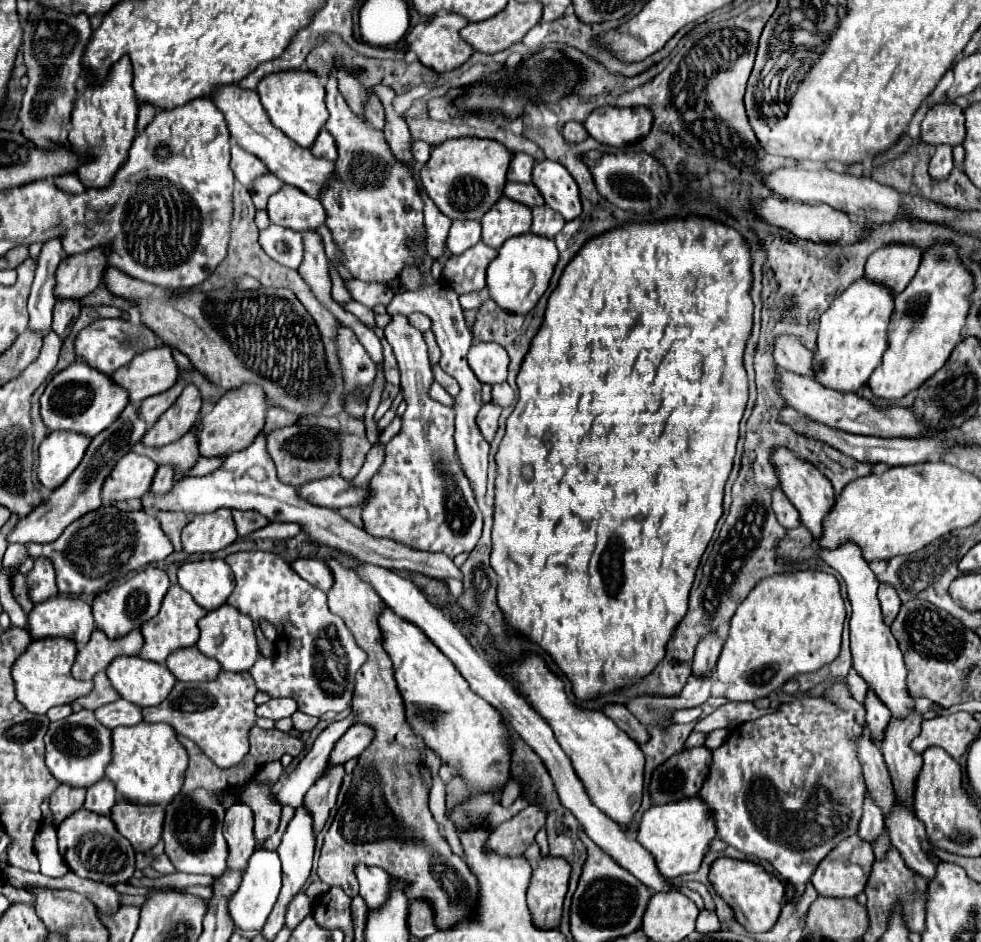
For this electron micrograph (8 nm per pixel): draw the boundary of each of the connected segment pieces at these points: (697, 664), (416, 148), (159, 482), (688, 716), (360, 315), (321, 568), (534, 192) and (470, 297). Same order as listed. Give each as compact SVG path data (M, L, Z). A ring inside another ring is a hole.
M718 634L714 636L706 636L706 640L702 640L702 644L698 644L696 648L696 656L694 656L694 664L692 664L692 676L706 676L710 672L714 672L716 660L720 656L720 638Z
M414 142L414 146L412 146L412 154L414 154L414 158L416 158L416 162L418 162L420 168L428 162L428 158L430 158L430 150L432 150L432 146L430 146L428 142Z
M164 464L156 472L152 488L154 488L154 492L166 492L166 488L170 488L170 484L174 484L174 466Z
M701 708L678 710L678 712L674 714L674 722L694 722L700 718L701 713Z
M351 300L349 303L343 305L342 307L346 311L354 314L360 321L366 324L366 326L368 326L369 328L372 329L373 327L376 326L374 313L372 312L372 310L368 309L364 305L354 300ZM349 303L356 303L356 304L349 304Z
M298 558L290 564L290 568L304 580L308 580L310 584L314 584L316 588L320 588L322 592L330 590L332 586L332 576L330 576L330 568L316 558Z
M506 182L506 188L504 188L504 194L510 198L510 200L544 200L542 194L538 192L538 188L534 184L516 184L516 182Z
M468 292L468 294L460 294L460 304L464 310L470 310L470 308L480 308L482 306L482 298L480 298L480 292Z

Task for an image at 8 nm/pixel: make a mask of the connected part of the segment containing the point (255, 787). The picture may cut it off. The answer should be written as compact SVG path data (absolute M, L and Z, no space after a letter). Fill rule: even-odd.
M256 782L248 784L240 792L240 800L248 804L254 812L254 836L258 842L256 846L262 848L262 844L276 832L282 808L270 796L270 786L260 786Z

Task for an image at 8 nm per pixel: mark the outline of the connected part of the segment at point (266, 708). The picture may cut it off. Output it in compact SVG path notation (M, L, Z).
M274 698L274 700L268 700L266 704L258 706L256 714L262 716L262 718L282 720L282 718L292 716L296 710L298 710L298 706L294 704L294 700L290 700L290 698Z

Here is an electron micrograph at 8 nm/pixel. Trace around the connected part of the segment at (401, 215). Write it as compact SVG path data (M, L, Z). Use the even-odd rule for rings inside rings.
M330 74L326 82L326 108L330 112L326 130L330 130L338 144L338 176L352 176L350 186L346 186L346 182L342 184L338 178L338 184L322 196L320 202L326 210L326 226L330 228L338 248L344 252L344 266L354 278L386 284L388 280L398 278L406 264L414 264L414 256L424 252L424 248L410 250L406 244L408 238L422 236L426 232L422 222L422 198L414 184L412 170L392 156L384 140L384 132L374 130L350 112L338 90L334 74Z

